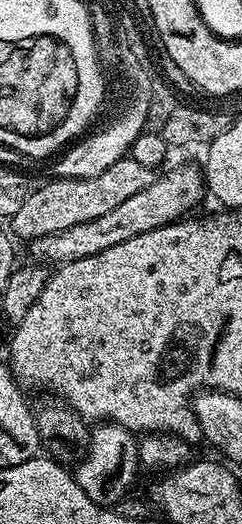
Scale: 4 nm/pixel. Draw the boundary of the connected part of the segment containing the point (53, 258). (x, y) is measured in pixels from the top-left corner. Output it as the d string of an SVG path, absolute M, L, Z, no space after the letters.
M183 163L164 175L160 174L149 186L141 189L141 193L128 197L110 213L105 213L93 221L85 221L85 225L73 225L61 232L32 239L29 243L30 258L47 265L62 265L77 261L81 257L93 257L93 253L113 249L113 245L121 245L121 241L129 241L129 237L137 237L141 233L149 233L158 227L166 227L168 223L182 220L188 213L194 212L191 210L202 201L203 195L205 199L204 168Z

